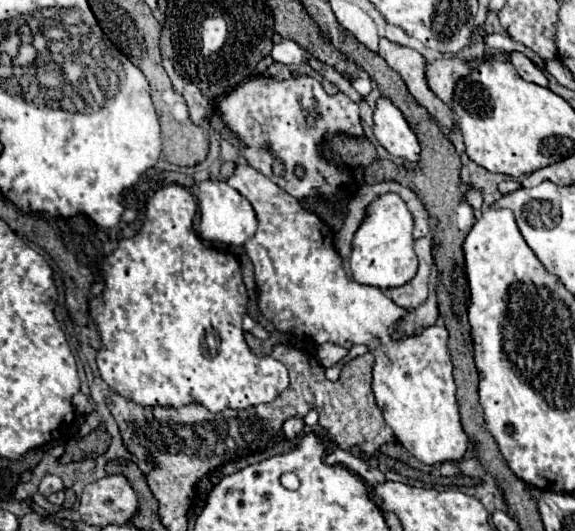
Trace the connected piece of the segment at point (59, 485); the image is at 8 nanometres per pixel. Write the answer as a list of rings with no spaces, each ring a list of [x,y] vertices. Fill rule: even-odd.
[[[53,474],[46,475],[38,486],[38,492],[43,496],[49,496],[62,489],[64,489],[64,484],[61,478]]]

